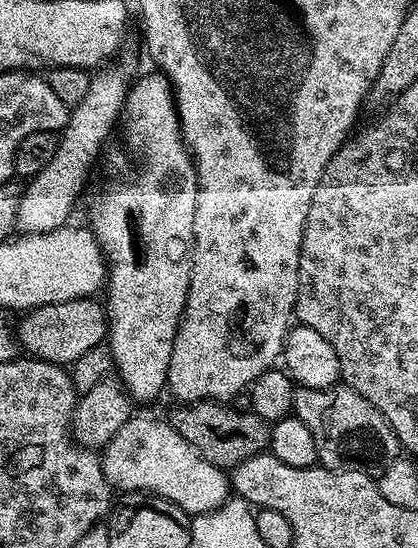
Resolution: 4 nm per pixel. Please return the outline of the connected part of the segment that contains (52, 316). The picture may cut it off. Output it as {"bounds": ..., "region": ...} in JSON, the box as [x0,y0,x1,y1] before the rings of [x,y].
{"bounds":[17,298,108,366],"region":[[[81,298],[63,304],[41,305],[28,311],[17,324],[18,345],[30,356],[41,361],[69,366],[84,358],[91,348],[102,345],[108,337],[108,315],[96,299]]]}

